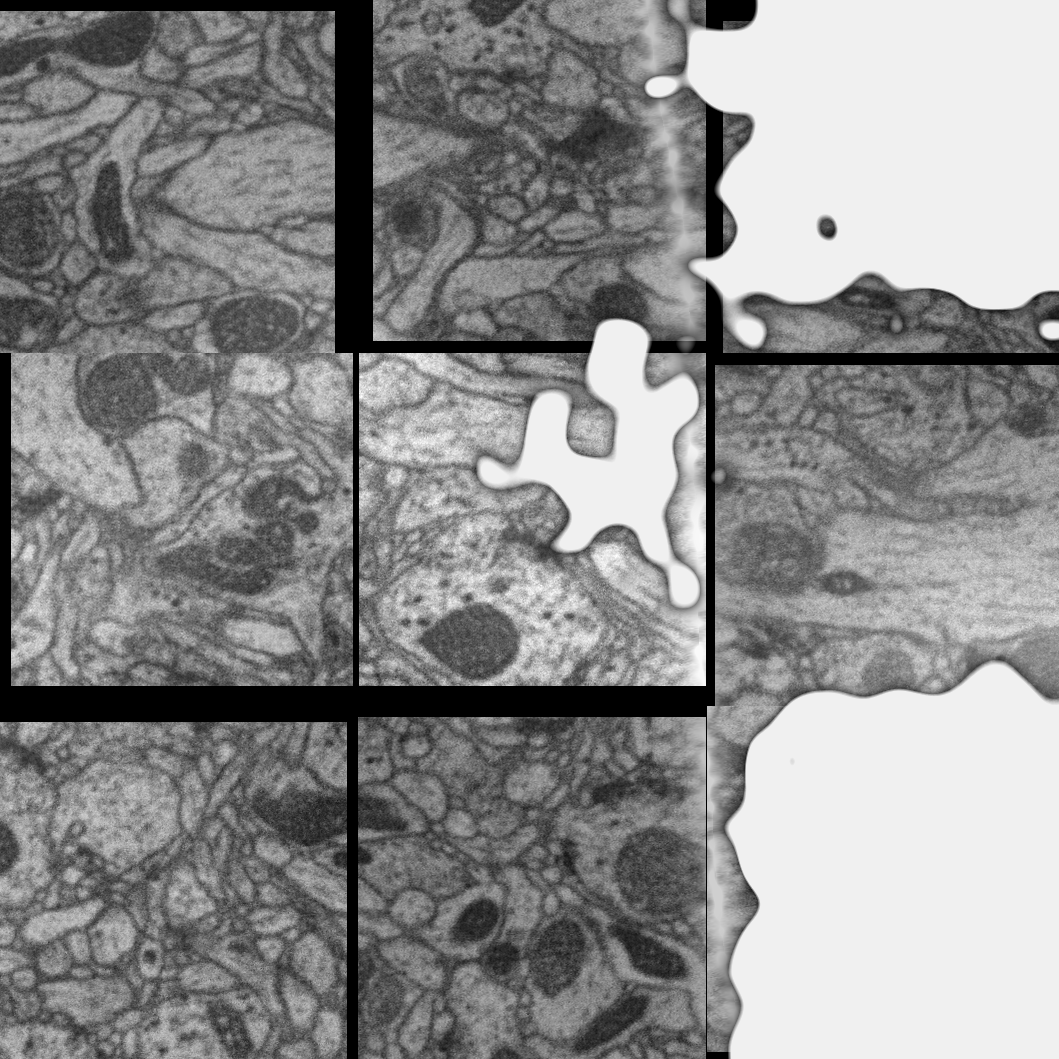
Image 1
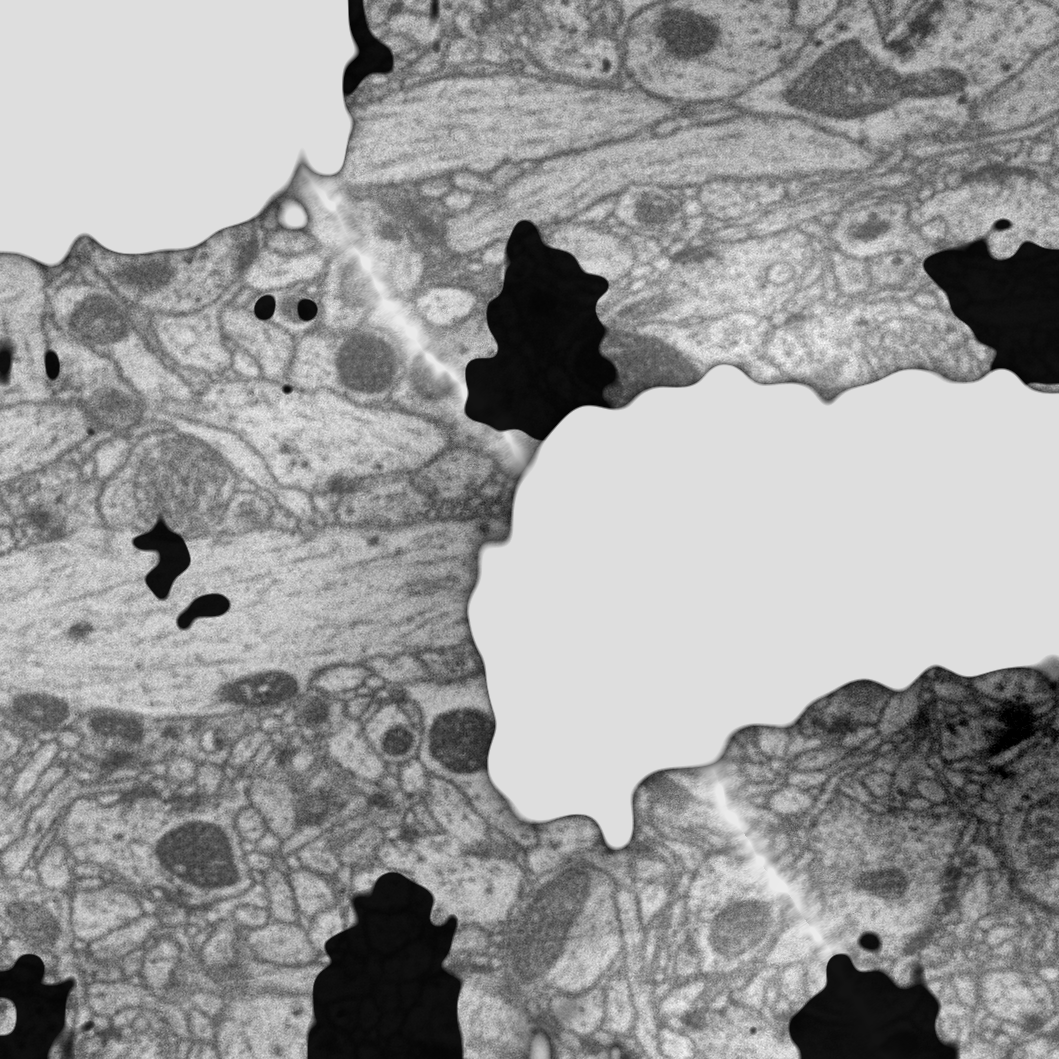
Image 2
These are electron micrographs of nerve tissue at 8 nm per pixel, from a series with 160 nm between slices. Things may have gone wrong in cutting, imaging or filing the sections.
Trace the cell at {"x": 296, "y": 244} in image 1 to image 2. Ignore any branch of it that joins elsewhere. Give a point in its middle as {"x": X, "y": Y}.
{"x": 289, "y": 240}

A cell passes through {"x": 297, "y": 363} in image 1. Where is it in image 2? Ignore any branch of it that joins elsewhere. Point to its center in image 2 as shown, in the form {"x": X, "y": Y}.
{"x": 272, "y": 348}

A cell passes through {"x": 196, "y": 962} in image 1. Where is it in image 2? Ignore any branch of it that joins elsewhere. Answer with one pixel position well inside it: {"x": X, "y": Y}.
{"x": 278, "y": 944}

